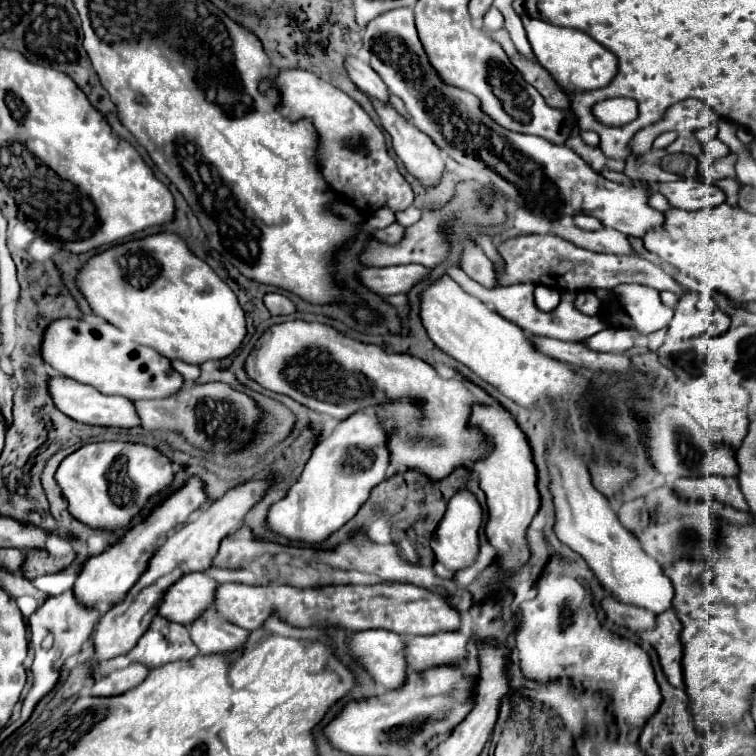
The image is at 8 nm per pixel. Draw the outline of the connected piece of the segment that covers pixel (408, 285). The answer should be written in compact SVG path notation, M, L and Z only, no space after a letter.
M409 264L409 266L389 266L389 268L365 268L359 278L367 288L377 294L391 296L399 292L409 292L415 284L427 280L431 268Z

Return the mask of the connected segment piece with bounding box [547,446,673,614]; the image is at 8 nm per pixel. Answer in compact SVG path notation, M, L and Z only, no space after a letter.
M551 446L547 460L551 466L551 492L555 496L557 516L555 534L559 540L587 560L593 574L617 600L643 606L655 614L667 610L673 600L671 580L663 574L663 568L641 550L633 534L621 526L609 500L593 488L585 464L563 446Z

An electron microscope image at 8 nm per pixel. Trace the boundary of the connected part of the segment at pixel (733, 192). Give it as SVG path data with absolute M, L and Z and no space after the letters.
M723 179L718 181L718 186L726 194L726 203L734 207L737 205L737 190L739 190L739 183L734 179Z

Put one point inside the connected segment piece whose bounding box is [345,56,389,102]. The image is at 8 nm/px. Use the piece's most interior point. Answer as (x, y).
(366, 78)

